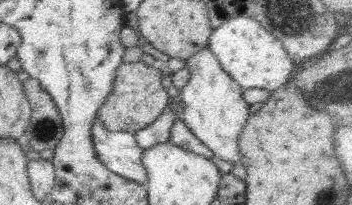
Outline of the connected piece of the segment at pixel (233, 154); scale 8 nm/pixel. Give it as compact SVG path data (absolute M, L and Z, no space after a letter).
M207 46L198 50L186 60L190 77L187 84L180 90L183 112L181 117L189 130L211 149L217 158L225 160L233 166L243 164L238 140L247 122L252 107L243 98L241 88L220 65L213 51Z

